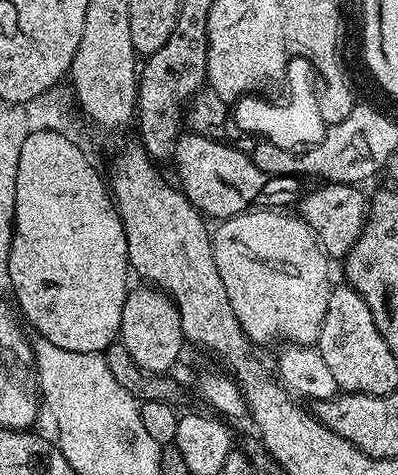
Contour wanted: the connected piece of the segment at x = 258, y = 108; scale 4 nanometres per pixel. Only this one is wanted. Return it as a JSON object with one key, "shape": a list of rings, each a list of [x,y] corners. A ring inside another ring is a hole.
{"shape":[[[293,56],[286,64],[283,82],[287,84],[289,98],[285,102],[271,102],[259,98],[257,94],[239,97],[231,108],[231,122],[247,134],[259,134],[262,139],[286,149],[311,147],[324,137],[327,121],[317,96],[317,73],[314,66],[304,56]]]}

